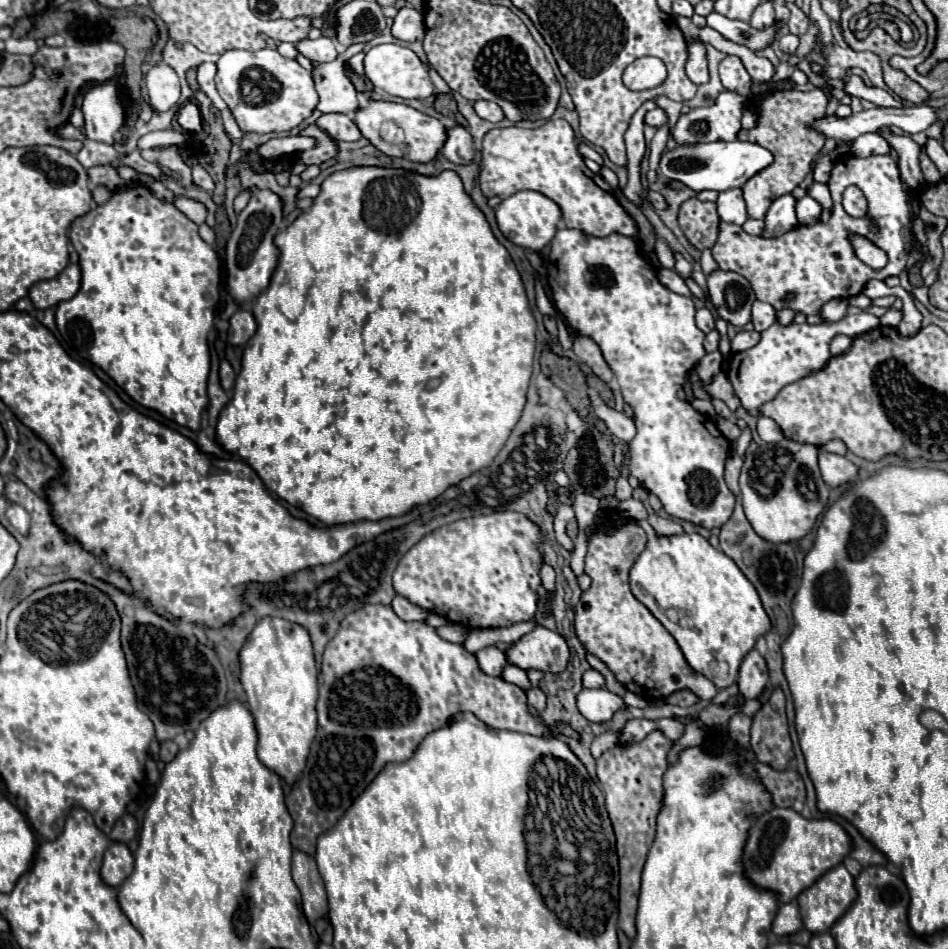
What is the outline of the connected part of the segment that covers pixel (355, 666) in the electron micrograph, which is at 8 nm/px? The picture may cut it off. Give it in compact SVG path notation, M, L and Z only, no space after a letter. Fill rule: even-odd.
M362 605L360 609L348 613L348 617L344 617L340 623L338 633L324 649L320 673L322 685L316 705L318 733L312 743L308 763L302 771L302 779L298 781L298 791L292 787L286 795L286 807L294 819L290 841L296 849L308 855L314 855L316 837L336 825L336 821L374 781L376 773L380 773L384 765L408 761L420 741L434 729L448 725L448 719L458 711L470 711L494 729L522 731L536 737L580 737L580 733L564 721L554 725L542 723L536 715L530 713L526 693L520 687L506 683L500 677L488 677L480 669L476 655L466 651L464 645L444 641L426 621L402 621L390 605Z

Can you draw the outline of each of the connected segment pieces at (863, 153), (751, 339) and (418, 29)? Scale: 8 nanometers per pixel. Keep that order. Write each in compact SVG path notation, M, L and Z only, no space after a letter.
M866 133L864 137L858 137L852 143L852 153L860 155L860 157L888 155L890 153L890 143L880 133Z
M740 331L734 339L732 339L732 351L746 351L752 349L756 343L760 341L760 333L758 331Z
M404 7L398 11L398 15L394 17L394 25L392 25L392 35L400 41L416 41L422 39L426 33L424 27L424 15L418 13L416 9Z

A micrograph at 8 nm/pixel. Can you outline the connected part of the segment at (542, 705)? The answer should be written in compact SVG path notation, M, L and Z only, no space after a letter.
M532 687L532 689L528 691L528 697L530 697L530 705L532 705L534 709L538 709L538 711L546 709L546 695L544 695L544 691L542 691L540 687Z

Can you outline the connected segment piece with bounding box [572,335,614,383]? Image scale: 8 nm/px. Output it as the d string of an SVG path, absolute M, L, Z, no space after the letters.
M576 335L576 337L574 337L574 347L572 347L572 351L574 351L576 357L578 357L580 361L584 361L602 381L610 383L610 381L614 379L614 373L612 373L612 369L608 367L608 363L604 361L604 357L602 357L602 353L600 353L600 347L596 345L594 339L590 339L590 337L586 337L586 335Z

